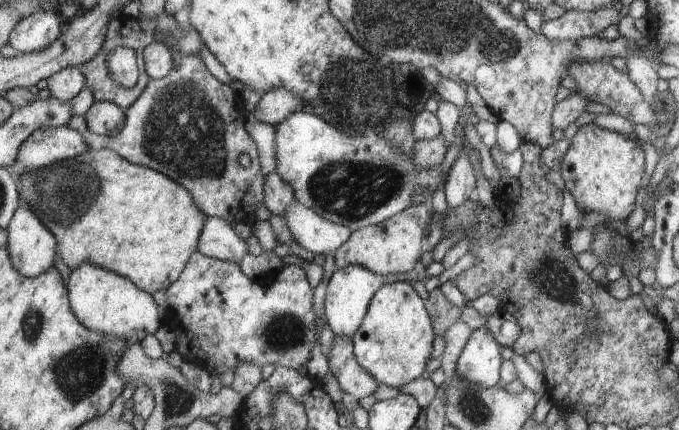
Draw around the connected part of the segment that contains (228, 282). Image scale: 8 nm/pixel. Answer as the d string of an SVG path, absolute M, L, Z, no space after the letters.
M200 252L189 258L178 280L162 289L168 301L168 321L175 336L175 350L184 361L191 361L205 368L211 378L227 370L234 370L242 363L280 365L297 371L306 370L306 363L313 354L316 313L312 304L312 286L306 280L302 268L296 265L282 266L272 278L250 280L236 261L213 259Z

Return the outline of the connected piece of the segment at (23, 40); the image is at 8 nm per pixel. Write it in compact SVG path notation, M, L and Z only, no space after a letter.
M36 12L17 22L9 43L19 53L44 50L60 37L60 16L56 12Z

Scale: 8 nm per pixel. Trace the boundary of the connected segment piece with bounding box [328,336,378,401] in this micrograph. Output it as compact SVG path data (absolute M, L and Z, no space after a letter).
M335 336L328 360L330 372L338 380L343 392L348 392L357 401L376 392L378 382L357 361L356 352L353 350L353 339Z

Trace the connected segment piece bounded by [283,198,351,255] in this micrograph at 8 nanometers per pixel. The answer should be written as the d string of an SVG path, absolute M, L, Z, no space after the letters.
M296 198L283 217L292 238L314 255L334 252L351 233L348 227L327 221Z

